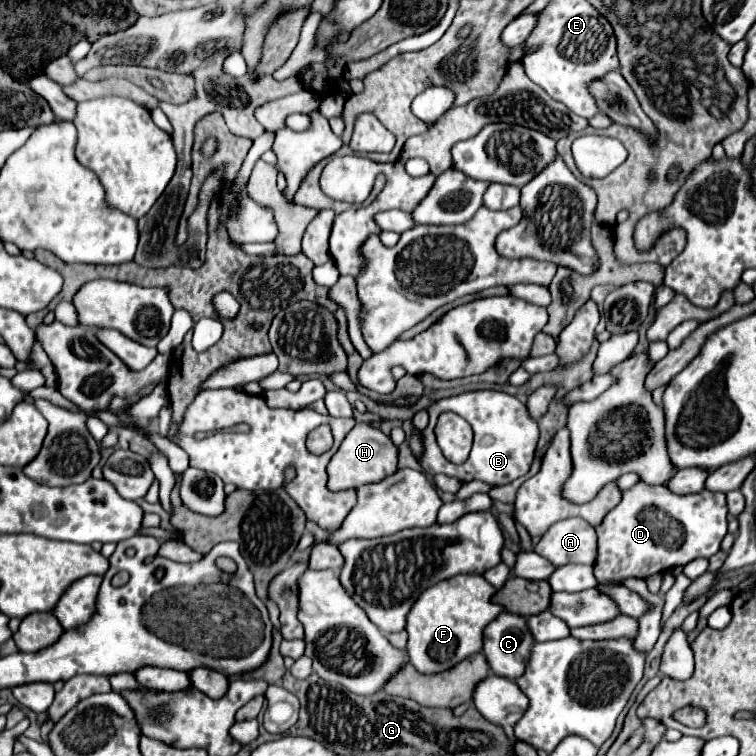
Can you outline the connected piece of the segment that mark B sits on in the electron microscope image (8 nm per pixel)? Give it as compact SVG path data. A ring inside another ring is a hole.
M473 390L473 392L463 392L459 396L441 398L441 400L433 402L427 408L427 412L429 412L429 424L425 430L421 430L423 452L421 452L421 456L417 456L417 462L421 464L421 468L427 474L431 474L431 476L447 474L461 482L483 480L493 486L503 486L529 472L533 454L535 454L535 446L537 446L537 438L539 438L539 428L537 428L537 422L529 416L527 406L521 404L515 396L497 392L497 390ZM447 410L465 418L475 432L471 454L465 460L465 464L459 464L459 466L445 460L445 456L441 454L441 450L437 446L435 434L433 434L437 416Z

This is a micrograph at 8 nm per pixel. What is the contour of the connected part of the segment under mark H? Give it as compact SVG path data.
M357 422L353 430L345 436L339 450L331 458L327 466L329 474L329 488L331 490L347 490L347 488L359 488L363 484L369 484L373 480L383 480L385 476L391 476L397 472L397 456L399 448L391 442L387 434L383 434L373 424Z

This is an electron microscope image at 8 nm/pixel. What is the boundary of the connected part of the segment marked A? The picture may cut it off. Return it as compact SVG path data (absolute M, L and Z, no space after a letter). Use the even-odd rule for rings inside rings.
M569 518L553 524L533 548L553 566L563 564L595 564L597 536L595 528L579 518Z

